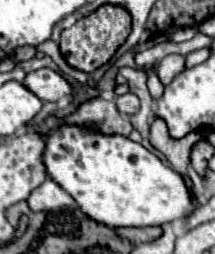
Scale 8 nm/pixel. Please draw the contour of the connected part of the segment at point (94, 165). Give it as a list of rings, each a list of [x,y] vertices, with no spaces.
[[[60,125],[46,137],[44,165],[48,175],[76,199],[76,203],[80,205],[80,209],[84,209],[84,213],[88,213],[88,217],[108,227],[164,225],[174,219],[188,217],[196,207],[196,195],[186,187],[184,177],[128,137],[104,137],[78,125]]]

